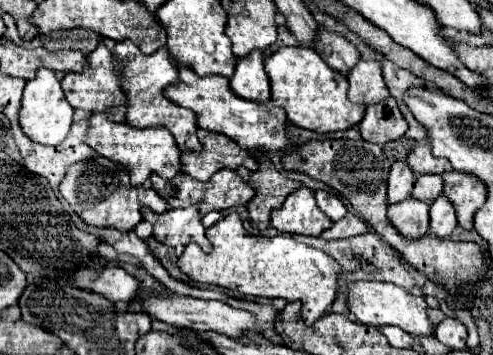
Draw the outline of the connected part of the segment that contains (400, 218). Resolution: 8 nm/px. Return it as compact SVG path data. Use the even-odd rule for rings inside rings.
M407 196L401 202L389 206L391 224L407 238L419 238L429 232L429 208L431 202Z

